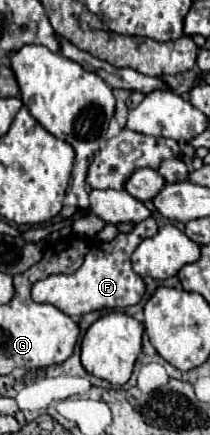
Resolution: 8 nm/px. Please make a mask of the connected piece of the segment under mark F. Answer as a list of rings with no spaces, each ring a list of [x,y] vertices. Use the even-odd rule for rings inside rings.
[[[150,216],[144,222],[136,224],[132,232],[118,234],[110,242],[100,242],[86,254],[84,264],[74,274],[56,274],[38,280],[32,286],[32,300],[38,304],[52,304],[68,316],[82,316],[102,308],[126,308],[138,304],[146,292],[146,284],[142,276],[138,276],[132,270],[130,254],[142,240],[154,236],[156,232],[158,232],[156,220]]]

